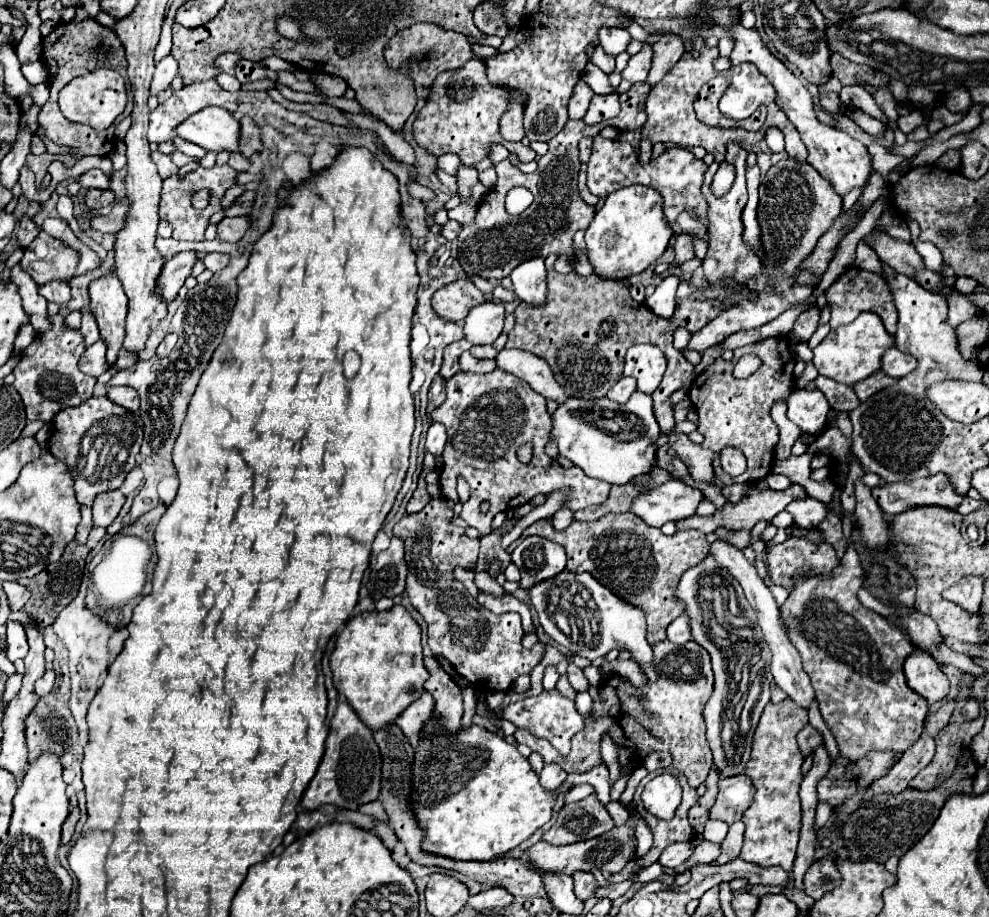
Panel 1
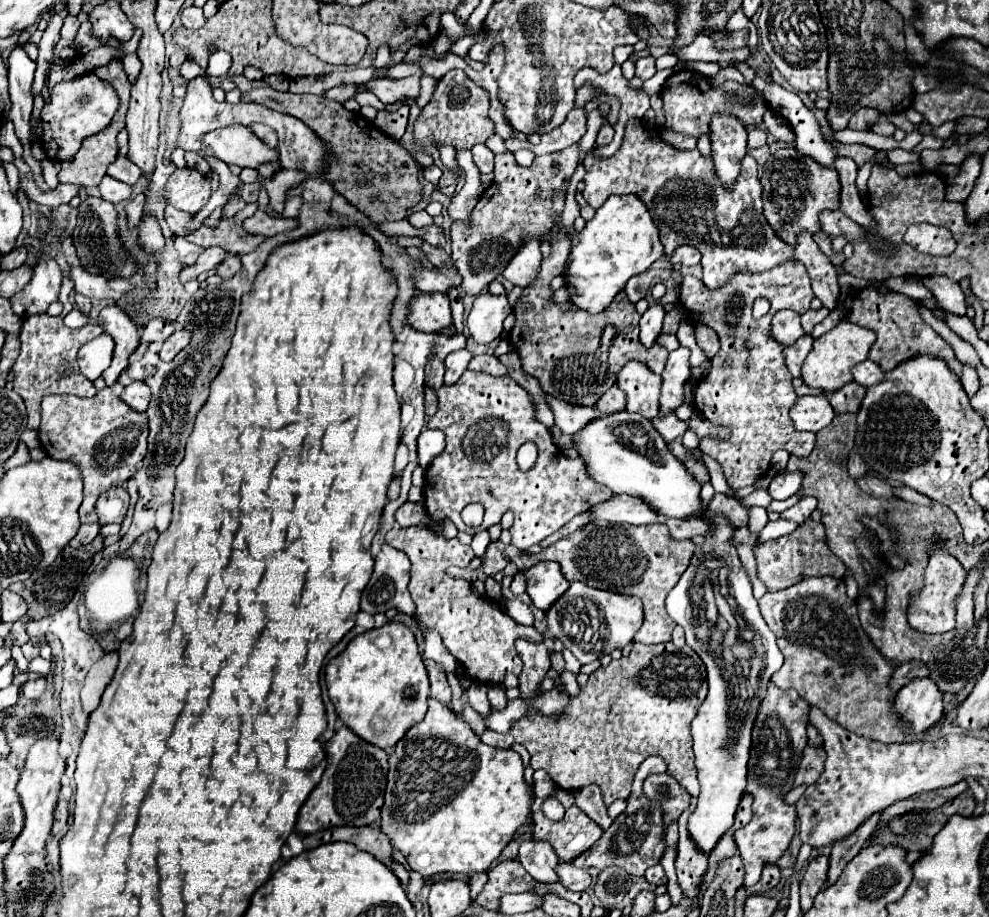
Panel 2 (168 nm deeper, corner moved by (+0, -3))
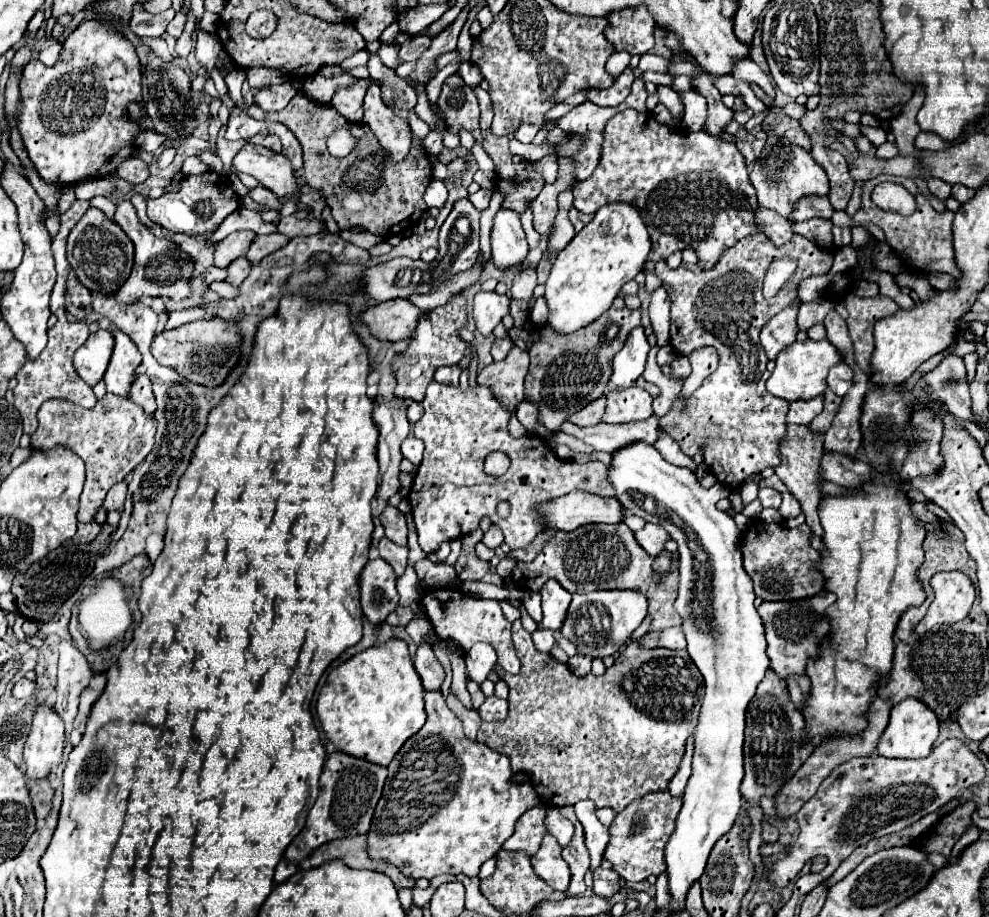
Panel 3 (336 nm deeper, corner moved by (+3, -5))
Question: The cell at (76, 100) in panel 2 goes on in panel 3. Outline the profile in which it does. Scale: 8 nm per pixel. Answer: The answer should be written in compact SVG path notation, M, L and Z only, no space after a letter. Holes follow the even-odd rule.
M106 19L80 23L80 27L62 43L60 57L52 67L32 59L22 73L20 107L16 117L22 143L38 175L46 183L68 187L80 181L102 179L116 173L118 165L134 155L136 137L146 131L146 127L130 115L130 103L142 103L142 65L134 45L124 39L120 31Z

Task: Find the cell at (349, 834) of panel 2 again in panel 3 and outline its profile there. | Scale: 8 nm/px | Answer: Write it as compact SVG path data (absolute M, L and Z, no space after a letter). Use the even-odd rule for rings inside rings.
M354 835L354 837L344 837L338 841L330 841L322 847L318 847L312 857L310 857L310 865L318 867L324 865L326 861L334 861L340 859L344 861L350 869L370 869L370 871L380 871L386 873L396 889L404 889L404 887L414 887L414 879L404 877L400 873L398 867L388 865L386 861L372 861L366 853L366 835Z

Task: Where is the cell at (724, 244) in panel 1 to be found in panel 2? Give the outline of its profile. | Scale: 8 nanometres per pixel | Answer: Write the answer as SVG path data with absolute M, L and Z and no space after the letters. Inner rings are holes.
M735 117L711 119L711 145L715 175L723 187L733 187L741 173L741 159L747 153L747 129Z

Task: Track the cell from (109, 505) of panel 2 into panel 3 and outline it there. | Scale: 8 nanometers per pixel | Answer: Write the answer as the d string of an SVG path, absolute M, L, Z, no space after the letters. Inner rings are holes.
M120 481L118 485L114 485L108 495L106 495L106 501L104 501L104 507L106 509L118 509L122 511L124 507L124 497L126 497L126 481Z

